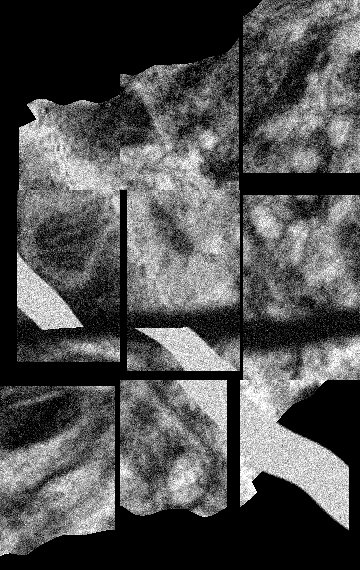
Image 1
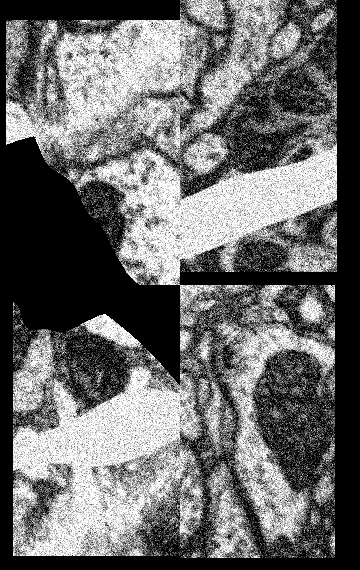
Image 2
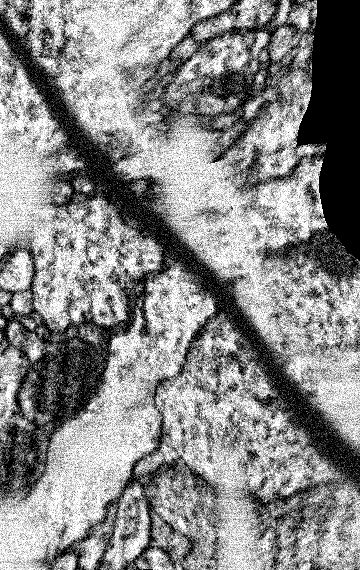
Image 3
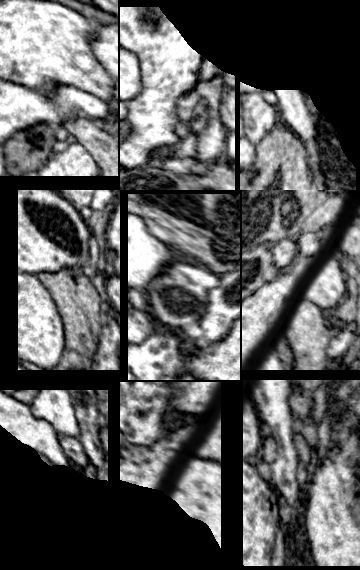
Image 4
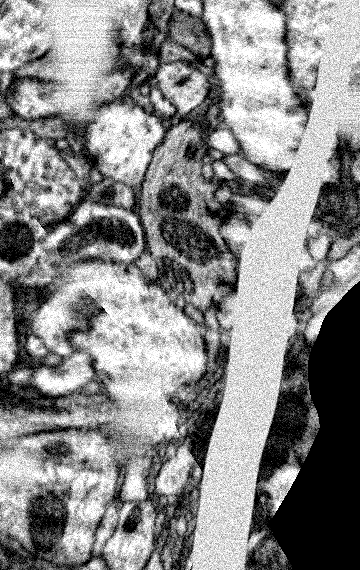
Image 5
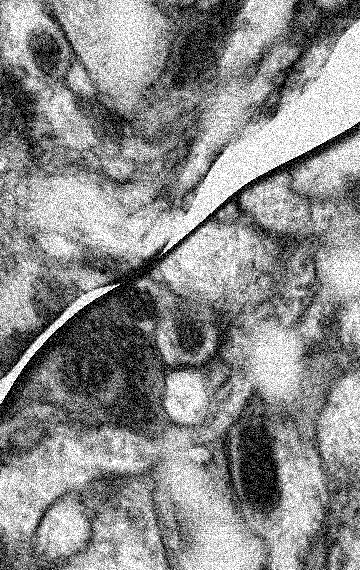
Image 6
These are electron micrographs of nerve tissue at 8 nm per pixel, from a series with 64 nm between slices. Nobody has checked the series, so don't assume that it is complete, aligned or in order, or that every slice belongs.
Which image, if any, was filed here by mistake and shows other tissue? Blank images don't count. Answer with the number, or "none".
3

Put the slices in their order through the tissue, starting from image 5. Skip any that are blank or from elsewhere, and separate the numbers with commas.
5, 4, 6, 1, 2

